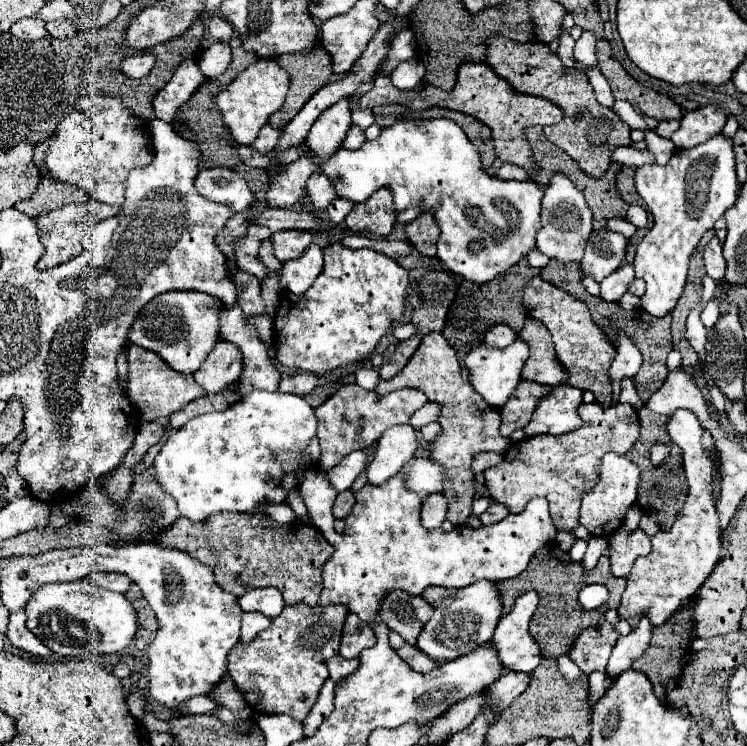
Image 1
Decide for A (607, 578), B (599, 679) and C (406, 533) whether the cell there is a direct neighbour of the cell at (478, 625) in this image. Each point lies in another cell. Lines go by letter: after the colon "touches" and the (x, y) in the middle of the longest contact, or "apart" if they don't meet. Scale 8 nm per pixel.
A: touches (501, 597)
B: apart
C: touches (475, 582)

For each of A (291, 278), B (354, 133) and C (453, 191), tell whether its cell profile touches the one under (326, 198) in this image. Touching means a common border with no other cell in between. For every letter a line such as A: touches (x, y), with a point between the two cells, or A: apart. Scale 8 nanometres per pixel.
A: apart
B: apart
C: touches (331, 183)

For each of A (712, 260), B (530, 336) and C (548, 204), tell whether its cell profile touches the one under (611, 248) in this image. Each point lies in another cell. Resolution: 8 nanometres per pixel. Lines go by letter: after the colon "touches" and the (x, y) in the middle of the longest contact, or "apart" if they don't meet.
A: apart
B: apart
C: touches (586, 244)

